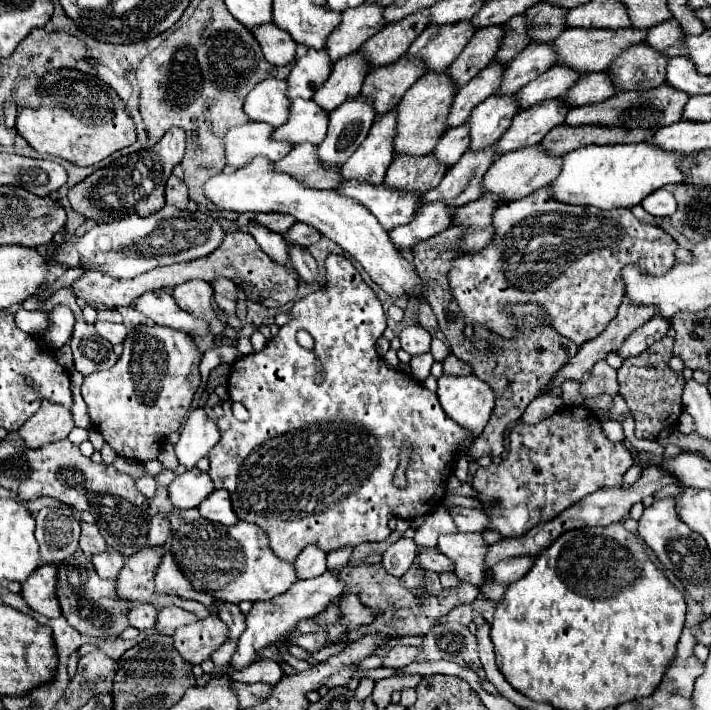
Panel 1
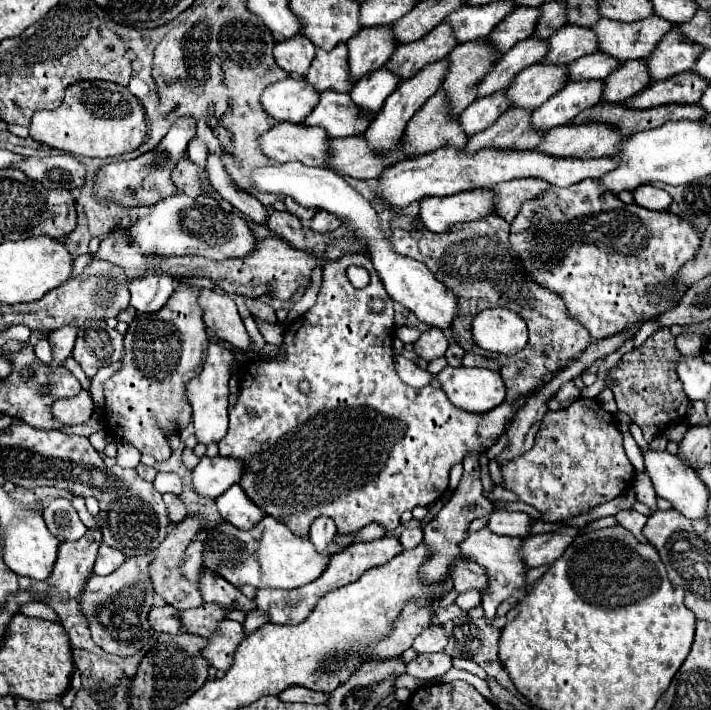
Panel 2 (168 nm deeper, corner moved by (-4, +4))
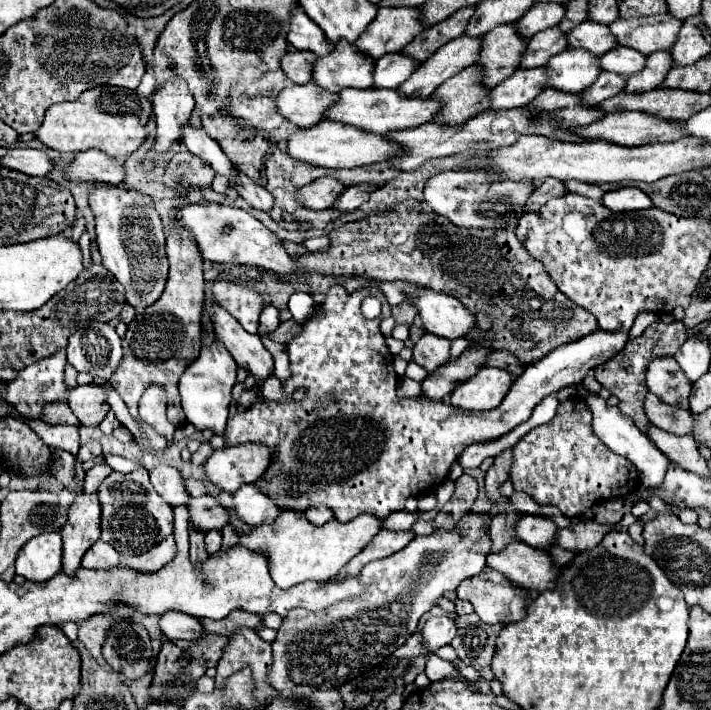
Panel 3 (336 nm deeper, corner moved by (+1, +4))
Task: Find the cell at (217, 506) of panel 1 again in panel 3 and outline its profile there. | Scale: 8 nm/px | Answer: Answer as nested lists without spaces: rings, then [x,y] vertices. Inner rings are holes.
[[[245,484],[235,494],[235,512],[241,520],[245,520],[251,526],[261,524],[273,524],[281,508],[267,496],[257,490],[257,484]]]

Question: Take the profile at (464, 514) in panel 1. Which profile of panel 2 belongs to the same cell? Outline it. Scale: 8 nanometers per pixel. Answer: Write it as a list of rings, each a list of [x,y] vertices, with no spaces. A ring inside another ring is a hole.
[[[494,510],[490,514],[490,520],[486,524],[488,530],[496,534],[506,534],[506,536],[520,536],[526,538],[530,530],[532,518],[524,512],[506,512],[506,510]]]

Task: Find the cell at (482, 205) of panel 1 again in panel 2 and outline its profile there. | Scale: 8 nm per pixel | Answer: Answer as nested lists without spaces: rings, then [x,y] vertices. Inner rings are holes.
[[[518,178],[518,180],[500,182],[494,188],[490,188],[490,192],[494,194],[494,212],[506,222],[512,222],[522,202],[538,196],[546,188],[548,188],[548,182],[540,178]]]

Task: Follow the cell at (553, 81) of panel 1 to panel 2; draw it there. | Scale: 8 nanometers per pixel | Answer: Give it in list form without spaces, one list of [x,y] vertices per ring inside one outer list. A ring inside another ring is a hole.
[[[594,52],[586,54],[566,66],[568,70],[568,80],[578,82],[578,80],[604,80],[612,70],[616,70],[618,60],[610,58],[608,54]]]

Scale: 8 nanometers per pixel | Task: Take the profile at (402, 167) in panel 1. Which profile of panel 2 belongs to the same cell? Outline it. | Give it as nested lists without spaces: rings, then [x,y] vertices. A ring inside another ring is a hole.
[[[436,92],[408,122],[408,126],[404,130],[404,138],[402,138],[402,152],[404,152],[404,158],[418,158],[422,154],[428,154],[428,152],[434,152],[434,150],[446,148],[446,146],[462,150],[466,146],[466,142],[468,142],[468,138],[466,138],[466,134],[462,134],[458,120],[450,118],[450,114],[446,112],[446,98],[440,92]]]

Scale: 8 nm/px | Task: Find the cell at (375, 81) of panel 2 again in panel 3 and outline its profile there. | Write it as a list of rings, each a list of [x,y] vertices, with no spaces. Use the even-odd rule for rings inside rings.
[[[401,52],[387,54],[375,62],[375,88],[399,88],[417,68],[419,62],[405,58]]]

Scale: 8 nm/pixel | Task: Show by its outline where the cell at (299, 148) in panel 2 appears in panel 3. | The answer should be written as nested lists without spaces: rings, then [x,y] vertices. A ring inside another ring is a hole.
[[[323,120],[313,128],[303,128],[289,138],[289,156],[323,168],[357,168],[365,164],[385,162],[397,154],[397,142],[389,142],[385,134],[369,134],[365,130],[355,130],[355,126]]]

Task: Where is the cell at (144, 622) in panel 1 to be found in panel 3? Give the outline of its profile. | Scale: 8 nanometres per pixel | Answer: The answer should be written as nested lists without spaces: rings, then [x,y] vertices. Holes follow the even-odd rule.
[[[167,612],[161,616],[159,620],[163,634],[169,640],[197,640],[201,634],[205,634],[201,630],[201,622],[189,614],[181,614],[181,612]]]

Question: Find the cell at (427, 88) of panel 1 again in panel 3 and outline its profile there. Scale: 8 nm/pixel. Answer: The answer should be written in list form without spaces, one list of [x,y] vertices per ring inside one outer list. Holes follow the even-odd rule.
[[[501,24],[483,36],[483,48],[477,64],[483,70],[487,86],[497,86],[515,74],[525,42],[527,40],[517,34],[515,24]]]

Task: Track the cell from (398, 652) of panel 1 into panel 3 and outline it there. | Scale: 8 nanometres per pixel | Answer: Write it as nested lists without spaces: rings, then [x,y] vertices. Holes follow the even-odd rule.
[[[439,616],[439,618],[429,618],[427,624],[423,626],[423,638],[425,638],[425,648],[435,652],[441,646],[449,644],[457,634],[455,620],[449,616]]]

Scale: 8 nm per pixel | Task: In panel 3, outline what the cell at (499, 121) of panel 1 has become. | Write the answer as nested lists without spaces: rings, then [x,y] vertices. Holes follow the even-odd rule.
[[[565,50],[549,60],[545,66],[549,76],[549,86],[563,92],[581,92],[585,86],[591,86],[601,74],[595,54],[587,50]]]

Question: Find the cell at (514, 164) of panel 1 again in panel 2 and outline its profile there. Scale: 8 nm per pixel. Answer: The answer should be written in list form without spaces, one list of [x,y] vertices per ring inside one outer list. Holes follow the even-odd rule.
[[[582,124],[582,126],[558,126],[548,130],[538,144],[538,152],[554,156],[554,158],[602,158],[614,154],[622,142],[618,130],[610,130],[610,126]]]

